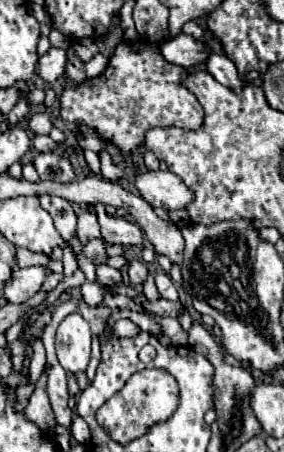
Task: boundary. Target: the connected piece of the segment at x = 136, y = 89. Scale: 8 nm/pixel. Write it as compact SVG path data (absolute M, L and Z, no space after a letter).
M122 40L120 44L116 44L106 70L100 76L84 80L82 84L76 84L74 88L72 86L64 88L62 98L60 98L60 118L64 120L66 128L78 138L82 136L80 126L86 126L86 128L92 128L102 142L104 140L112 142L124 154L134 154L138 150L138 146L144 144L144 134L150 128L176 126L176 128L184 128L184 130L198 130L202 126L204 110L202 110L200 102L196 100L196 96L184 86L186 76L188 76L186 68L168 64L164 60L164 56L160 52L160 44L146 42L146 40L136 40L136 42Z

